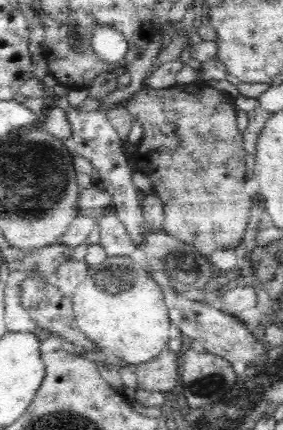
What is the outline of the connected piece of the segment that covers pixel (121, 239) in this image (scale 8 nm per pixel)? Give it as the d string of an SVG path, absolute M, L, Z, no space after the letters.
M107 209L99 218L100 246L108 256L130 256L138 247L130 240L116 213Z

